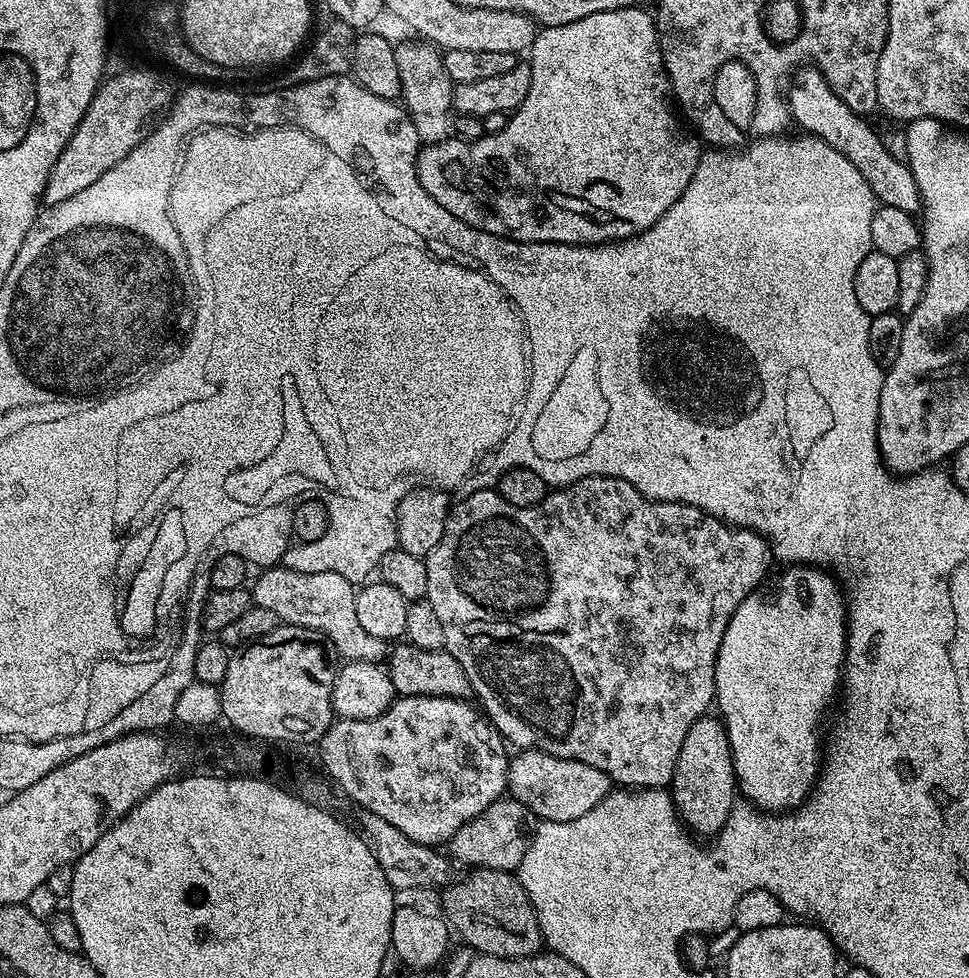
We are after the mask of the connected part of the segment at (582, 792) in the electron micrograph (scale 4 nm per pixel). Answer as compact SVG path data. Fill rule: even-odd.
M523 749L509 759L507 786L509 795L526 805L541 821L574 821L575 818L589 813L611 790L611 780L604 771L584 762L578 762L577 759L562 759L536 749Z

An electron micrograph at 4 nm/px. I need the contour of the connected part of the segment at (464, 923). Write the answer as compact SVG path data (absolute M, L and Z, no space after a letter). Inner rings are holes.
M473 868L467 874L464 884L449 886L441 895L442 915L451 931L481 956L522 958L541 951L540 923L519 879L513 873L489 868Z

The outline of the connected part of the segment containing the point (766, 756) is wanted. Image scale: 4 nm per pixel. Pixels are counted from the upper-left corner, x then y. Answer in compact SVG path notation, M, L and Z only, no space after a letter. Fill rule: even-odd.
M788 566L783 569L777 580L769 579L767 582L754 589L746 599L742 602L742 606L738 606L734 610L734 618L730 618L730 622L726 626L726 634L722 638L722 646L718 650L718 658L716 659L716 698L714 701L715 707L718 709L718 715L724 721L724 732L728 735L730 742L730 750L732 751L732 761L734 762L734 770L736 771L736 783L738 792L747 803L763 810L768 814L783 814L789 810L795 810L800 807L808 798L808 793L816 786L816 781L822 771L822 740L820 744L820 723L824 720L824 708L828 708L832 704L832 699L837 699L838 689L842 684L842 673L844 670L844 654L846 651L846 597L842 591L841 585L825 569L814 568L811 566Z

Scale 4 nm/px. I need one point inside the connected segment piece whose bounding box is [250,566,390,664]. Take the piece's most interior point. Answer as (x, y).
(325, 602)

